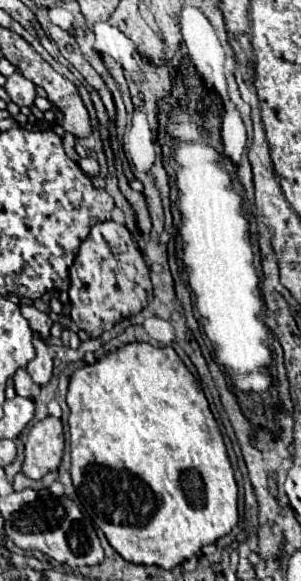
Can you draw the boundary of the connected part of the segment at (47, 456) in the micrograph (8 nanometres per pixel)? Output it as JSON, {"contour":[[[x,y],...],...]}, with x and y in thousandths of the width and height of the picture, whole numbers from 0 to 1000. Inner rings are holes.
{"contour":[[[153,718],[126,725],[86,752],[86,790],[73,811],[100,824],[140,824],[153,814],[186,811],[213,780],[206,725]]]}

